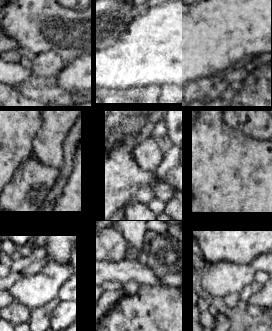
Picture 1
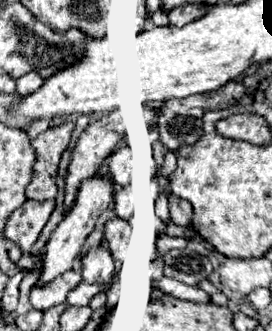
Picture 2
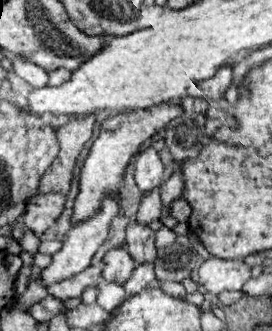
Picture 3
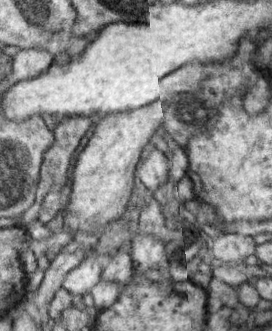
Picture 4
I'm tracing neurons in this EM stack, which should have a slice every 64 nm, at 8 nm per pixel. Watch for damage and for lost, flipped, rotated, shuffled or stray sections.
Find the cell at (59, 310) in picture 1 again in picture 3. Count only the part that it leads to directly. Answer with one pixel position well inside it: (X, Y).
(87, 315)

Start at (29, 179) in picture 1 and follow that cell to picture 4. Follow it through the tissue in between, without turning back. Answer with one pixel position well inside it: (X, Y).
(48, 211)

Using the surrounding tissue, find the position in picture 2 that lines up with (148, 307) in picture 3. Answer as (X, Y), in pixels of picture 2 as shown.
(164, 312)

